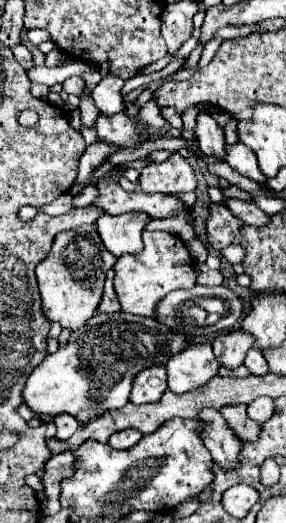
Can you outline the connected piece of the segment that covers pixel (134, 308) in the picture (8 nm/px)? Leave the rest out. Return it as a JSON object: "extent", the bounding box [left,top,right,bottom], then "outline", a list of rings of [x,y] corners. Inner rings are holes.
{"extent":[114,232,196,316],"outline":[[[144,232],[144,250],[136,256],[124,254],[114,264],[114,288],[122,312],[136,316],[154,316],[158,302],[172,290],[186,290],[196,286],[196,268],[186,250],[184,240],[168,232]]]}

